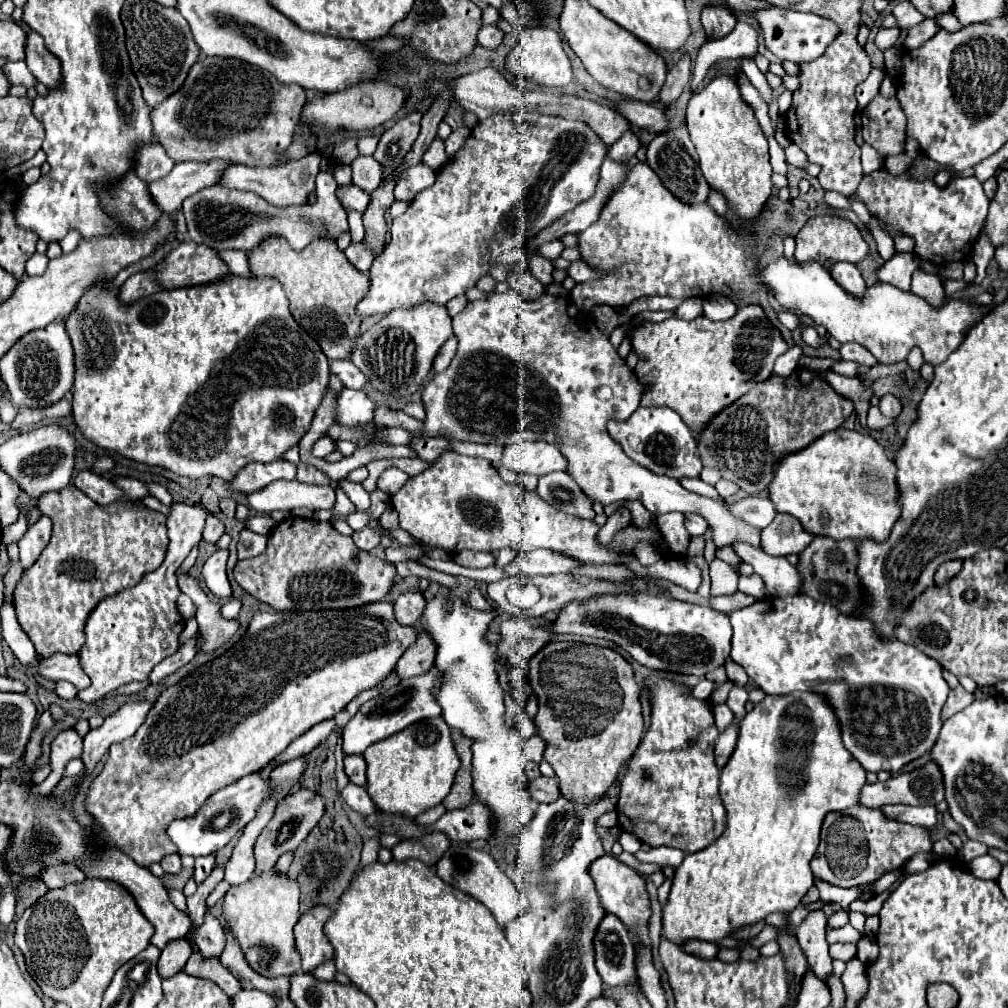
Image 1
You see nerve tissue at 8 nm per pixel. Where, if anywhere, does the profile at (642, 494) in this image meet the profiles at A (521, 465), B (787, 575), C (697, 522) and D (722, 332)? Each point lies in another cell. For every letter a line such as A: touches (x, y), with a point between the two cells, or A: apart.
A: touches (543, 441)
B: touches (747, 541)
C: touches (699, 515)
D: touches (641, 383)

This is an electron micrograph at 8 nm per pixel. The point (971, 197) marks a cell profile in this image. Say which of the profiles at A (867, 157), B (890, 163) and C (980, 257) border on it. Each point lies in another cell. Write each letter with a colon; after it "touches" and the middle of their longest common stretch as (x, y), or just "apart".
A: touches (872, 171)
B: touches (892, 173)
C: touches (973, 243)

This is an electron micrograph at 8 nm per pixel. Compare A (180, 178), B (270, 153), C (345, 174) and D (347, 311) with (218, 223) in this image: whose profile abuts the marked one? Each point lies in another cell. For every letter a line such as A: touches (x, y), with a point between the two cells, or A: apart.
A: touches (195, 192)
B: apart
C: touches (335, 180)
D: touches (289, 244)

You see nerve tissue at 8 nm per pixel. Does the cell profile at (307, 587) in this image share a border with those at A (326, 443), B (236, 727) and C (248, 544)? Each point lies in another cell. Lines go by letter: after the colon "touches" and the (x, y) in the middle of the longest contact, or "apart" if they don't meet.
A: apart
B: touches (331, 609)
C: touches (259, 554)

